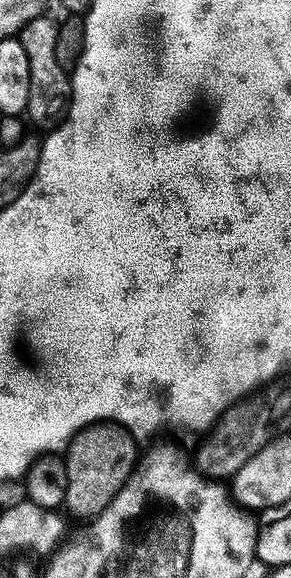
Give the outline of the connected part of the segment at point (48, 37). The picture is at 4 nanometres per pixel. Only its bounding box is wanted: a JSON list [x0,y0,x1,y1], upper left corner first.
[18,16,72,128]

